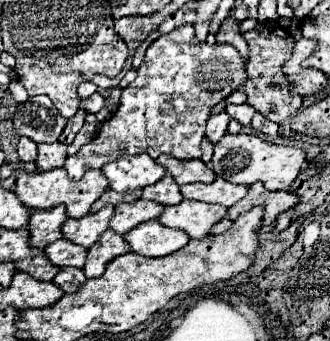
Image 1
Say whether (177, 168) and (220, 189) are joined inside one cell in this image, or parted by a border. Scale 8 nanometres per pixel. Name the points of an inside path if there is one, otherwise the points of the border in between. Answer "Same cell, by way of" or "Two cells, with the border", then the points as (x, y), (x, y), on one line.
Two cells, with the border (180, 186), (197, 182), (210, 184), (216, 181), (217, 177)

